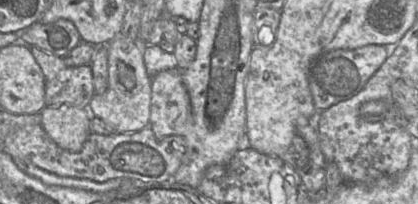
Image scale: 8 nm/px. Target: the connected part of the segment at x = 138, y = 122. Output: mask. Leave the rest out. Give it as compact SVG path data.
M122 36L108 45L108 87L102 94L94 94L88 111L109 124L115 133L130 133L149 126L151 107L151 78L144 64L144 49L135 41Z

